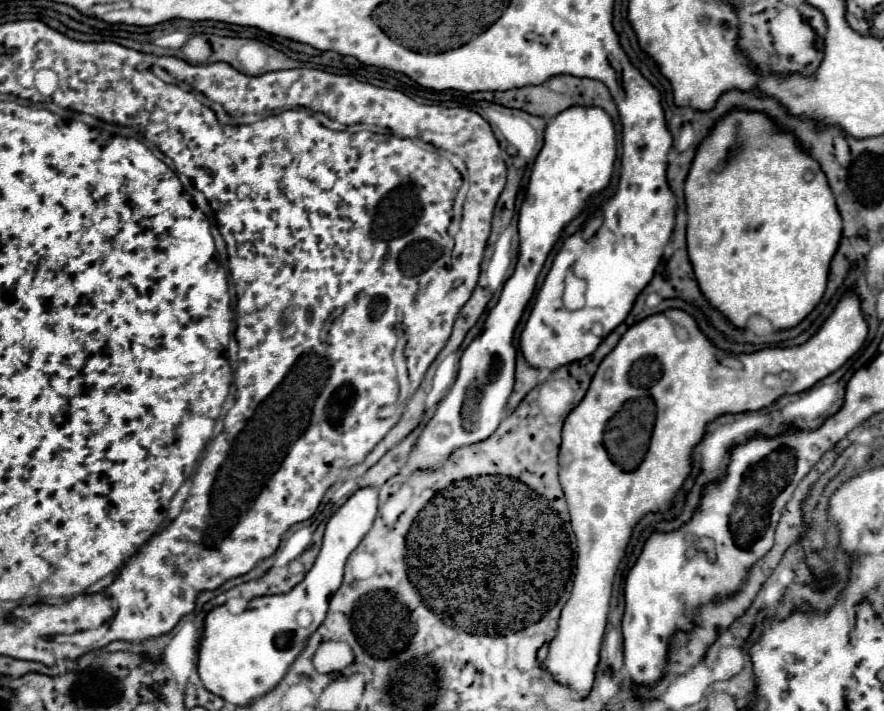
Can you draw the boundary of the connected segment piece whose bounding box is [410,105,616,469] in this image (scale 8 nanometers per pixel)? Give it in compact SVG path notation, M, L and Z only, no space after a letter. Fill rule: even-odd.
M572 105L548 121L544 129L544 145L534 161L526 199L518 213L520 249L516 269L504 283L498 303L486 315L482 333L464 349L456 383L438 403L434 417L424 427L414 451L410 453L410 469L438 467L454 449L490 437L504 419L504 407L514 387L514 329L532 299L538 273L552 245L560 237L564 225L582 211L584 201L610 183L614 159L616 133L610 115L604 109Z

